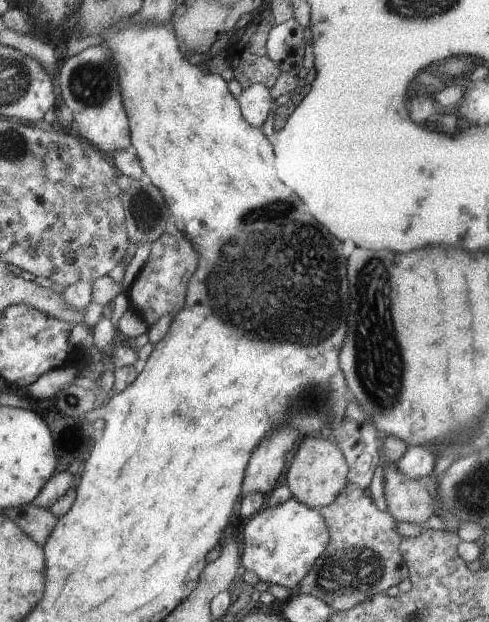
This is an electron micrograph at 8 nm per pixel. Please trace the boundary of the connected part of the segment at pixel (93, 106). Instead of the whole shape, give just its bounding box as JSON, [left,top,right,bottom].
[56,44,131,154]

